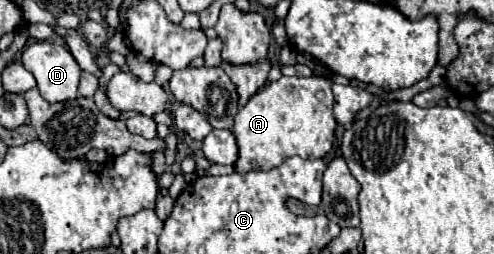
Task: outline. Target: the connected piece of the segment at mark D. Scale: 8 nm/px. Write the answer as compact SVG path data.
M35 42L23 50L21 62L35 76L37 88L47 102L77 98L81 68L67 46Z

